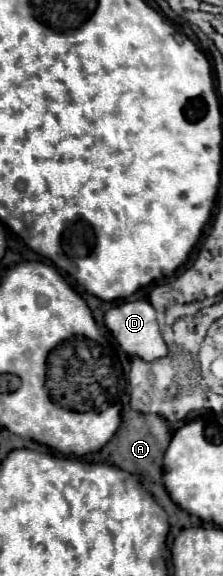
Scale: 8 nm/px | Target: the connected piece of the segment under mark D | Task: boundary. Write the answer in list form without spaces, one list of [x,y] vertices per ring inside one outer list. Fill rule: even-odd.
[[[126,301],[104,315],[106,327],[122,351],[144,361],[166,357],[166,343],[156,323],[156,311],[148,301]]]

